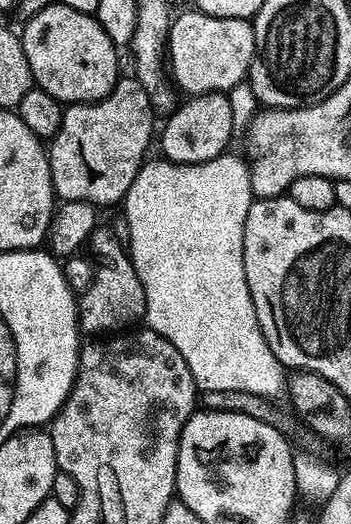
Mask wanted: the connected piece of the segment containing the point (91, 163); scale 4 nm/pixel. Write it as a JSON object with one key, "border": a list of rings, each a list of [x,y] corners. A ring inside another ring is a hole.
{"border":[[[134,76],[121,77],[116,87],[96,102],[65,105],[62,124],[47,147],[57,199],[92,202],[97,208],[119,203],[144,165],[148,145],[153,145],[152,114],[150,96]]]}

